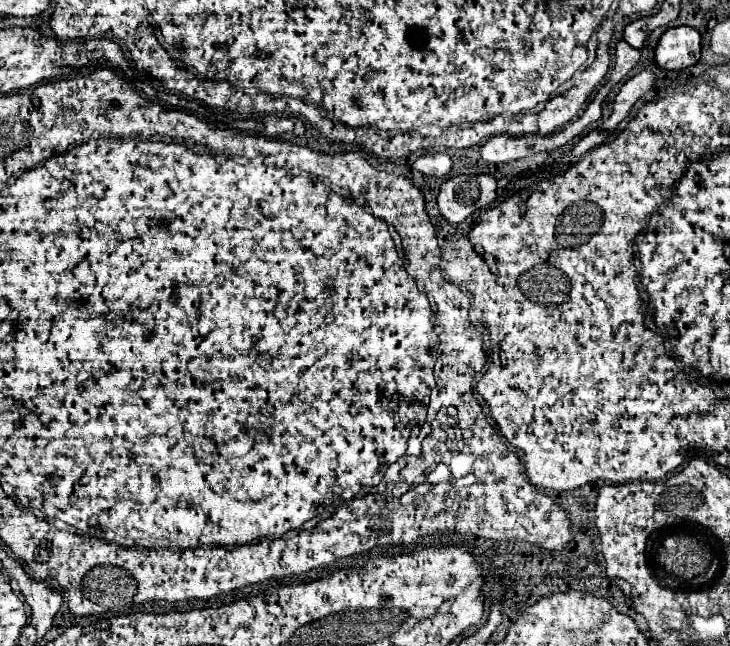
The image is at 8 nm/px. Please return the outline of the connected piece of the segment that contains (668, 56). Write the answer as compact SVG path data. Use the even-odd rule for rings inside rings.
M692 27L668 29L654 49L656 65L666 71L690 67L698 59L700 59L700 33Z

